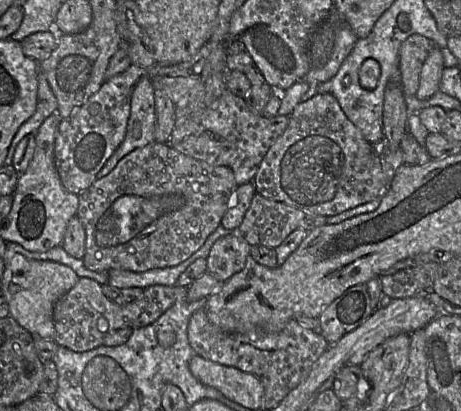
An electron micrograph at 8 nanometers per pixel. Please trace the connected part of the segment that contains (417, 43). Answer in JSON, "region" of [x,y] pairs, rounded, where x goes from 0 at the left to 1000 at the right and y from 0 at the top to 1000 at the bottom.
{"region":[[[894,83],[872,105],[866,173],[876,231],[900,234],[918,153],[944,112],[941,100],[911,83]]]}

